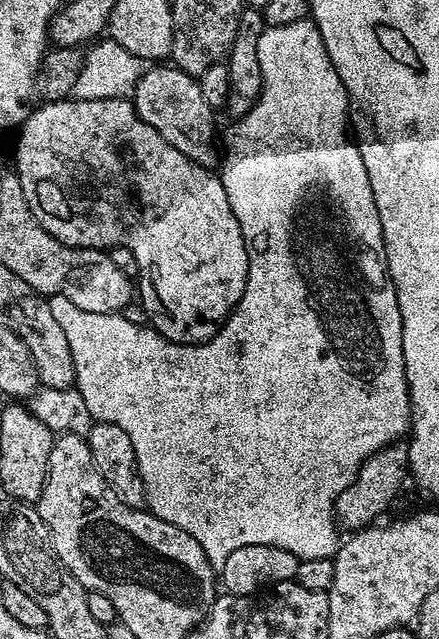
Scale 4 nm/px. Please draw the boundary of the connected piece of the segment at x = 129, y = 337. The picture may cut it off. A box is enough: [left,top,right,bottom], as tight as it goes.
[47,17,411,569]

